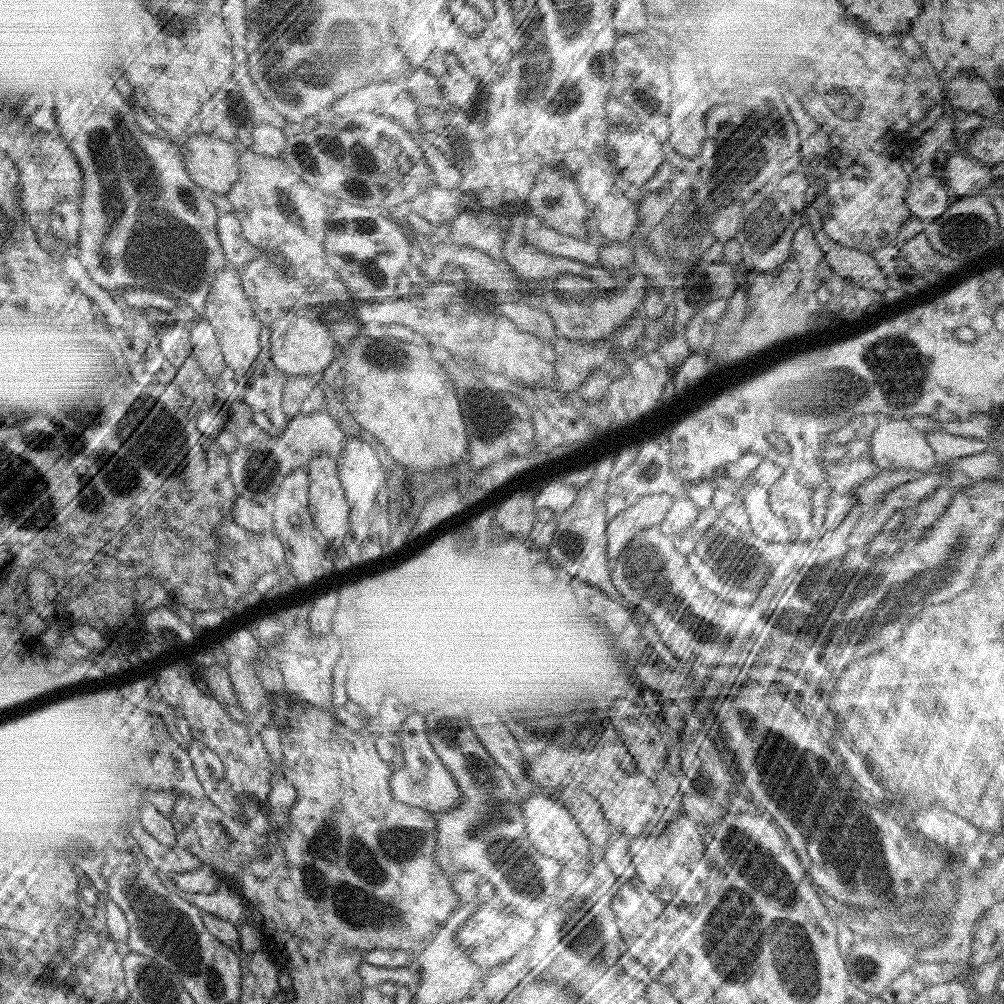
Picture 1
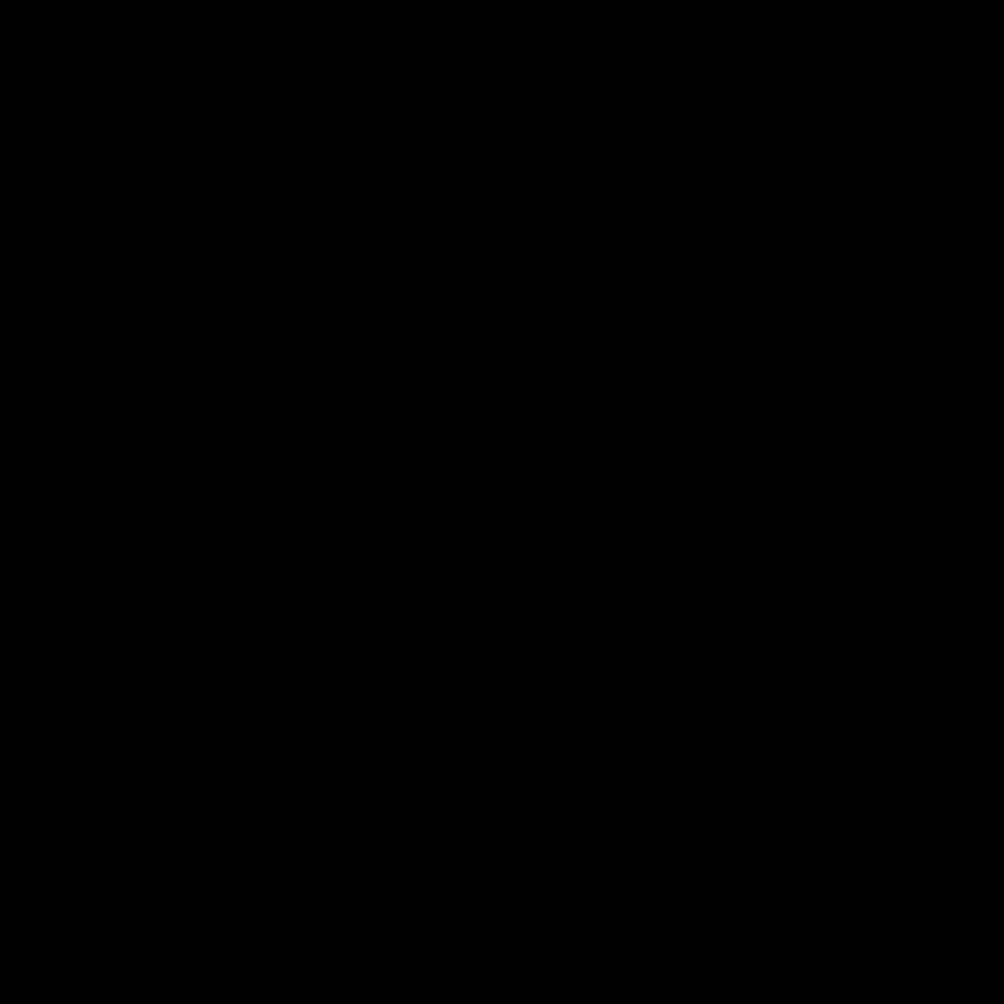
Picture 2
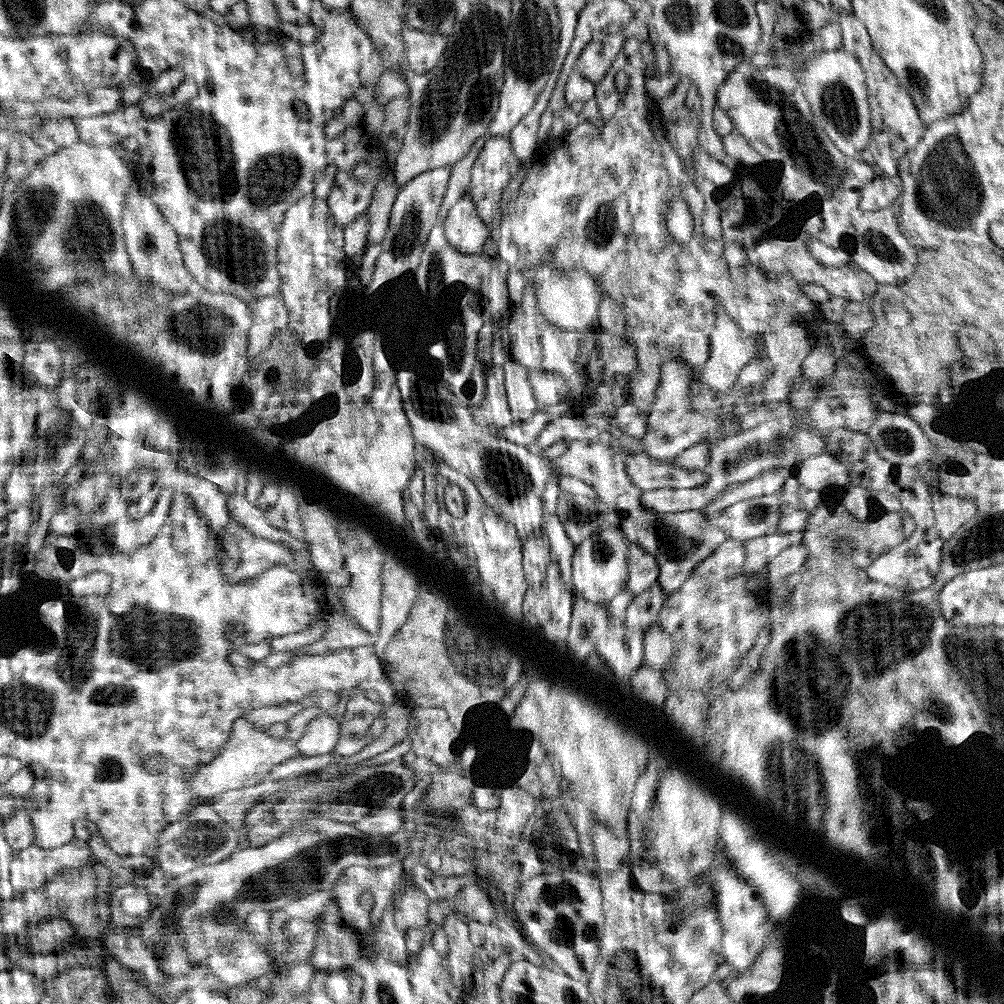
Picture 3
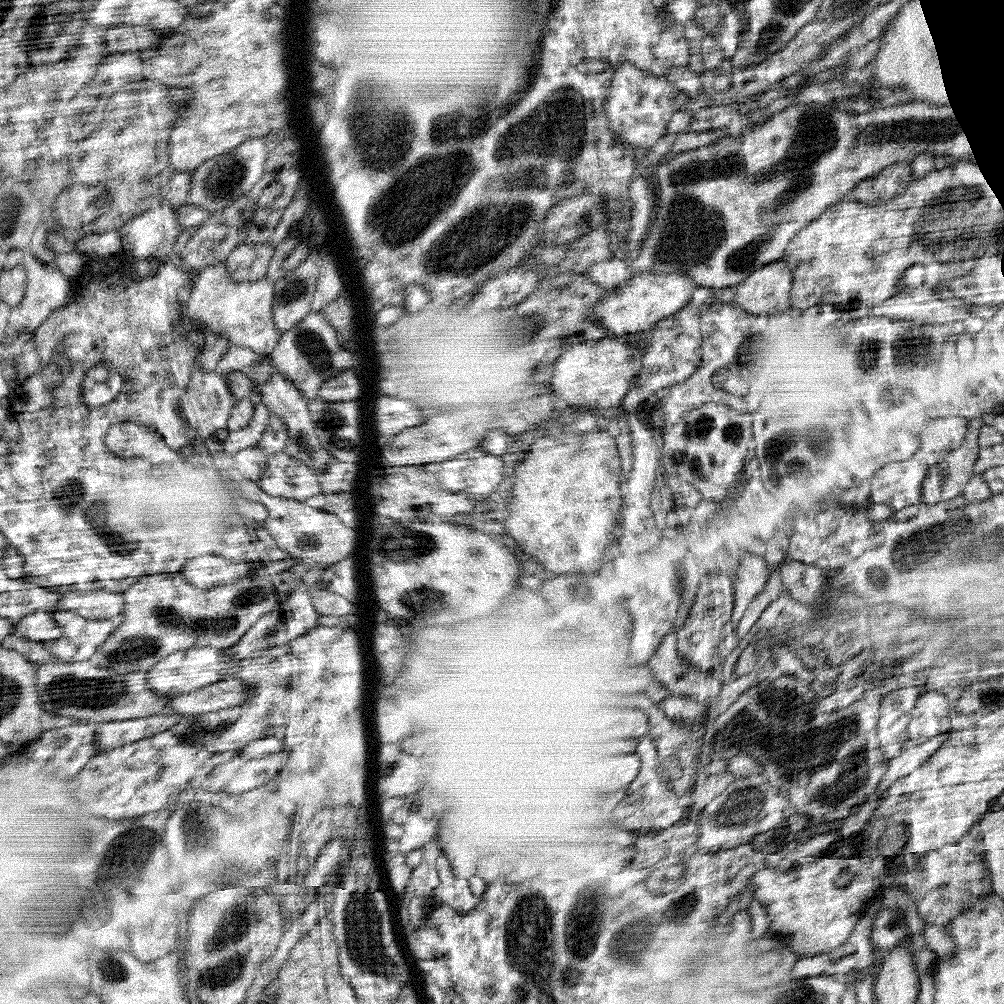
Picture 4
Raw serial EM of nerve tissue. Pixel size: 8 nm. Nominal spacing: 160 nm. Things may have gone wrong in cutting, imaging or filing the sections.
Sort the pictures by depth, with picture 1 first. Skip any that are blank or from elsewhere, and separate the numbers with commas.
1, 4, 3

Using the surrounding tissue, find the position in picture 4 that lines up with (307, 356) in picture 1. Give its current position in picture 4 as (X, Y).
(580, 397)

